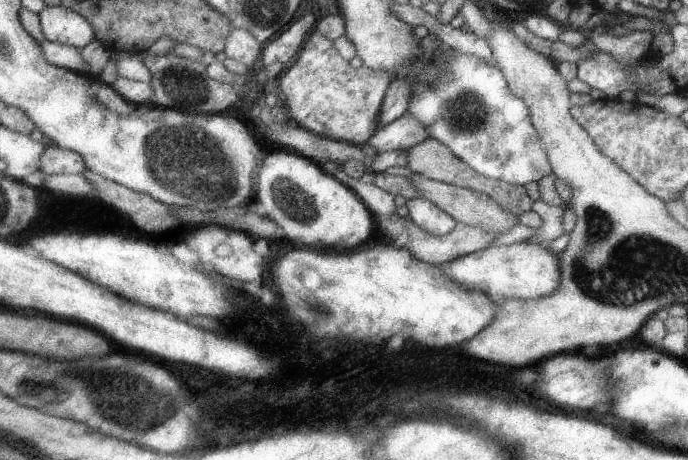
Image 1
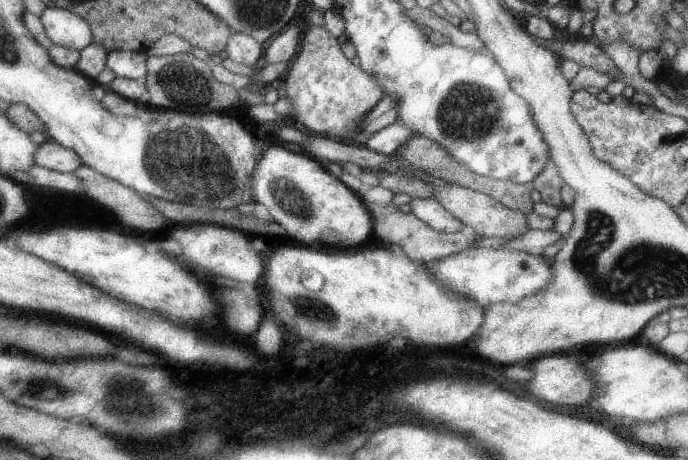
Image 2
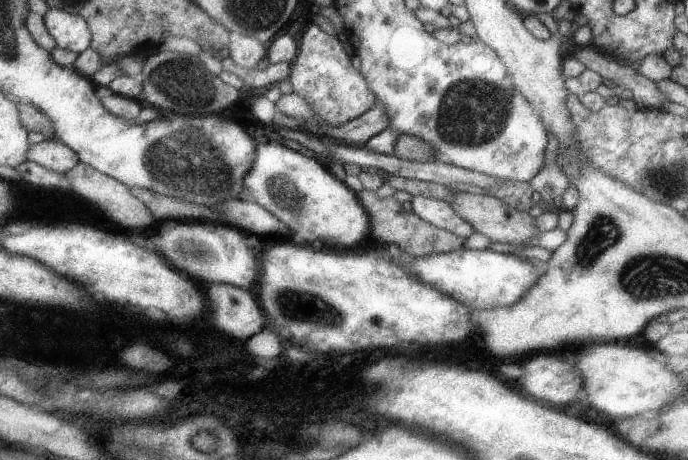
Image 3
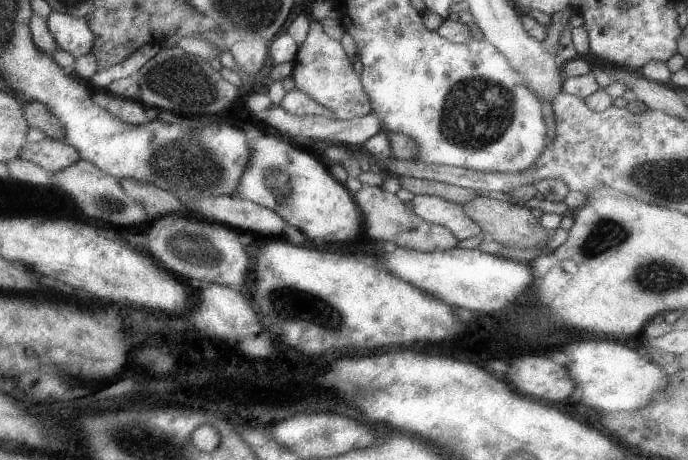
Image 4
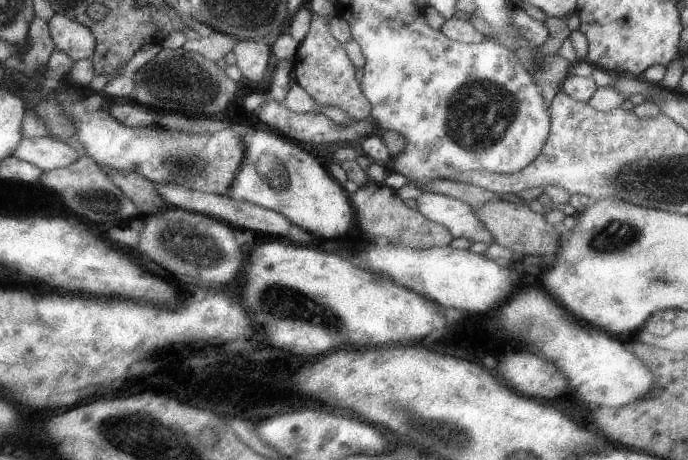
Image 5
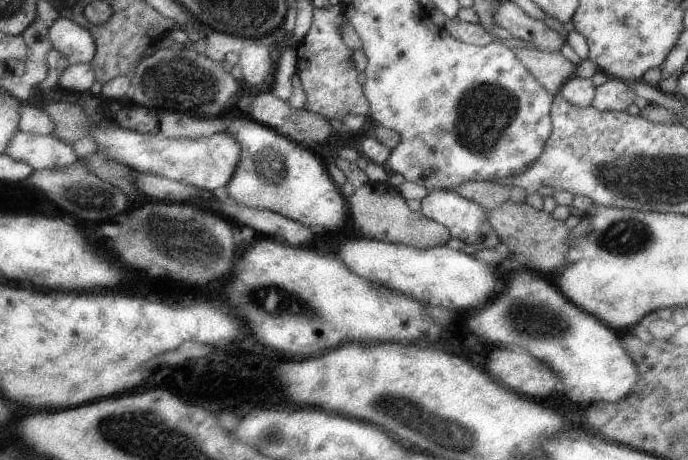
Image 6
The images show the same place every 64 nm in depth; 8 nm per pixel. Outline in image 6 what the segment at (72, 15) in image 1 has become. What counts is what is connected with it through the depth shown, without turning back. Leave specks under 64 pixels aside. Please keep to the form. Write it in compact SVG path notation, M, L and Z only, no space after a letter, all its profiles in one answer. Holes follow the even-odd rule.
M58 18L49 32L53 49L63 52L70 65L89 64L96 57L96 38L70 18Z

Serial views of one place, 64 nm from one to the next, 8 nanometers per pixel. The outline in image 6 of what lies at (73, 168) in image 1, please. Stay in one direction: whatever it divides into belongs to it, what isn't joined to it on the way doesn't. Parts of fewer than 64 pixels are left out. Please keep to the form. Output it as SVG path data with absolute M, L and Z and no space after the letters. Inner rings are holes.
M17 130L5 153L29 163L34 170L63 168L79 160L72 143L55 135L29 134L21 130Z

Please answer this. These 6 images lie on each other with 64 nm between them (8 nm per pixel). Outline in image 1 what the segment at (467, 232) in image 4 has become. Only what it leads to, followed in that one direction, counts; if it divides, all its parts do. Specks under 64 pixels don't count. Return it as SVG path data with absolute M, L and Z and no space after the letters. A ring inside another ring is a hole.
M426 198L410 199L406 206L411 218L429 234L435 236L449 234L460 226L456 218Z

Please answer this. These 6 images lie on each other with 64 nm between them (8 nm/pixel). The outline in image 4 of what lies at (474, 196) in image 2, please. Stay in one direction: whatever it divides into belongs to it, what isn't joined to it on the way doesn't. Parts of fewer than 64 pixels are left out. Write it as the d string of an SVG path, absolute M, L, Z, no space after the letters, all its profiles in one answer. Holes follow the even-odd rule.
M485 195L473 198L464 206L464 212L479 224L485 231L486 237L504 247L516 247L518 249L542 248L546 252L546 239L548 232L540 226L539 218L534 218L531 212L522 206L513 204L501 196Z

